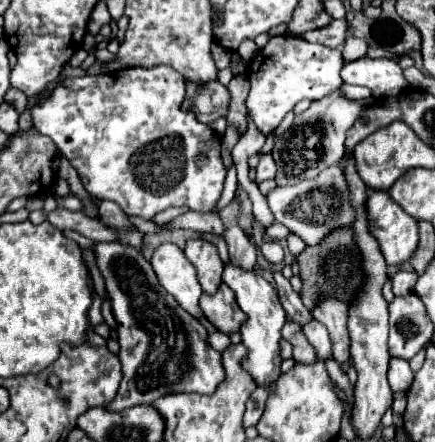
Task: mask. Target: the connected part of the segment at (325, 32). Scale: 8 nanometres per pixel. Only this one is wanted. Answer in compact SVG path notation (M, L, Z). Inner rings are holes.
M346 18L342 20L332 20L328 26L318 28L318 30L308 30L306 34L302 34L302 38L306 38L308 42L318 42L324 44L328 48L338 48L344 44L346 36L348 36L348 22Z

